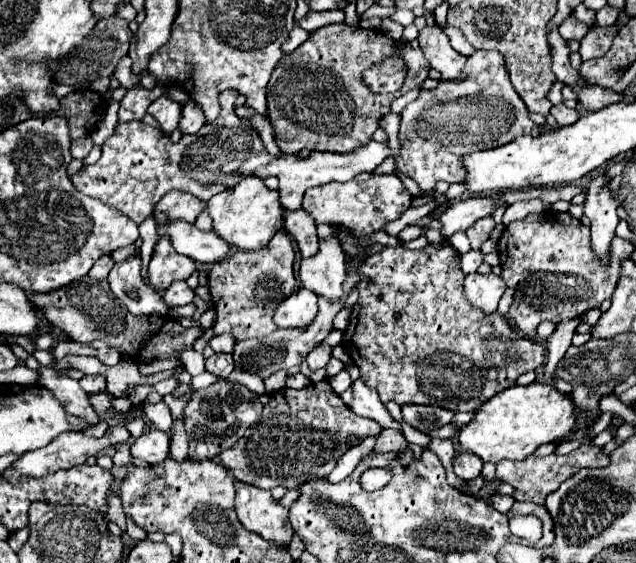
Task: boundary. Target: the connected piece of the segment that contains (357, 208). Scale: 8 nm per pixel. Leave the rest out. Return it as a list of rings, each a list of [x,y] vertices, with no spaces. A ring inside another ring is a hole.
[[[373,175],[369,181],[345,181],[313,187],[305,193],[303,207],[315,219],[317,225],[339,225],[357,237],[369,237],[375,231],[385,229],[391,221],[399,219],[411,207],[411,193],[405,189],[397,175]]]

